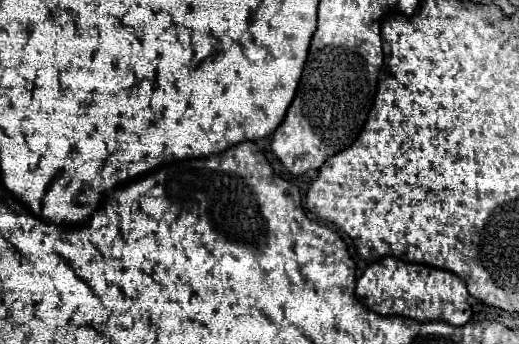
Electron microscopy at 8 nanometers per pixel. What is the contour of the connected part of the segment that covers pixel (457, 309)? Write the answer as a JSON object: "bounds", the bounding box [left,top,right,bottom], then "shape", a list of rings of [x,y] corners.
{"bounds":[356,257,470,325],"shape":[[[384,257],[378,263],[370,263],[362,277],[356,281],[356,297],[362,305],[378,315],[400,315],[414,321],[444,321],[450,325],[464,325],[470,319],[470,307],[466,303],[468,291],[464,281],[448,271],[426,267],[420,263],[404,263],[396,257]]]}

